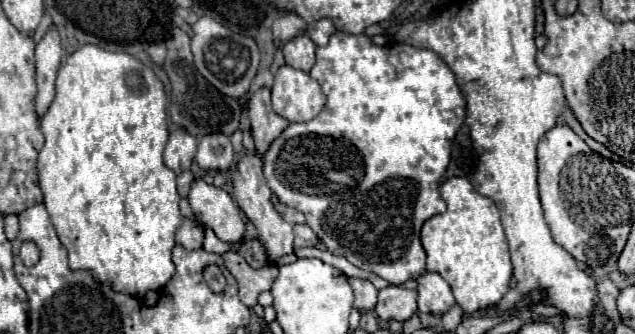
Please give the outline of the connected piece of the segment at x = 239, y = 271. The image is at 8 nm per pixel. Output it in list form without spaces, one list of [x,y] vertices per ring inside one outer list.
[[[224,252],[222,260],[228,268],[228,272],[236,278],[238,282],[238,290],[240,290],[240,300],[246,306],[256,306],[256,298],[260,292],[270,290],[274,278],[278,276],[278,266],[276,264],[268,264],[266,268],[252,268],[248,266],[248,262],[238,254],[238,252]]]

